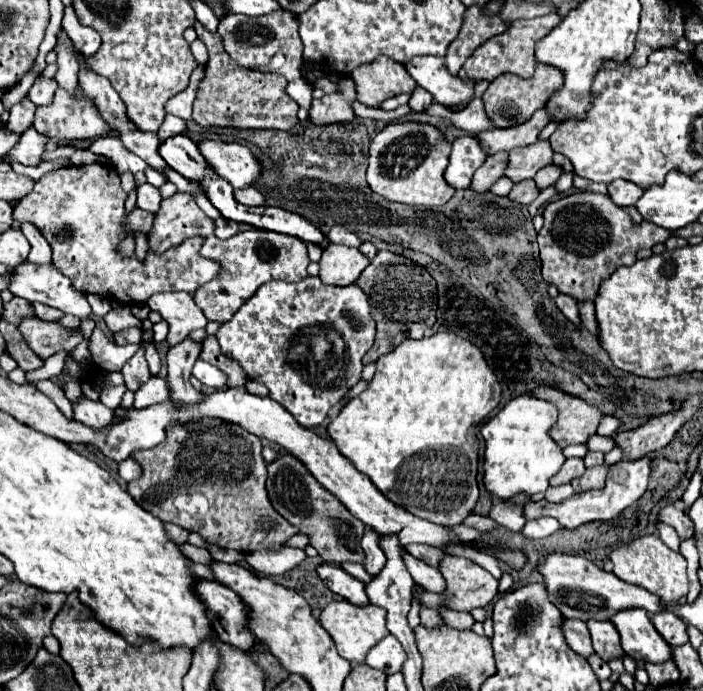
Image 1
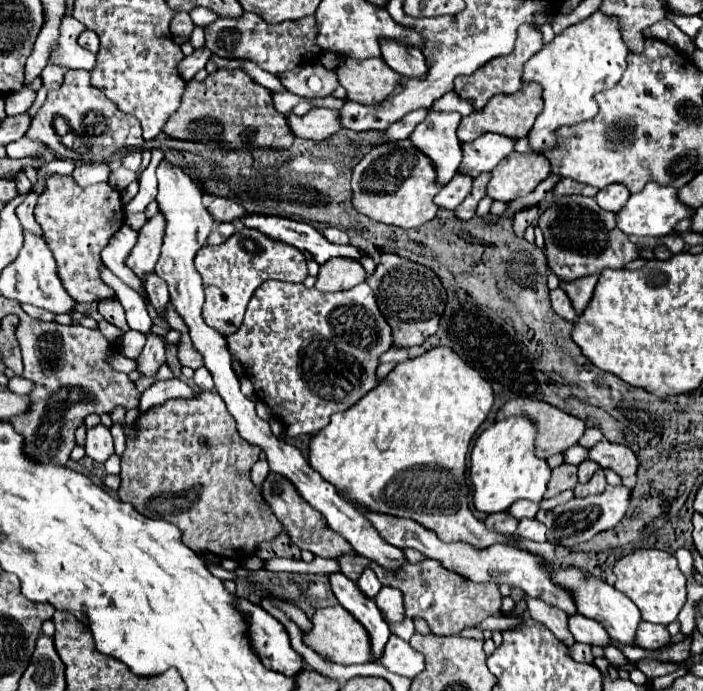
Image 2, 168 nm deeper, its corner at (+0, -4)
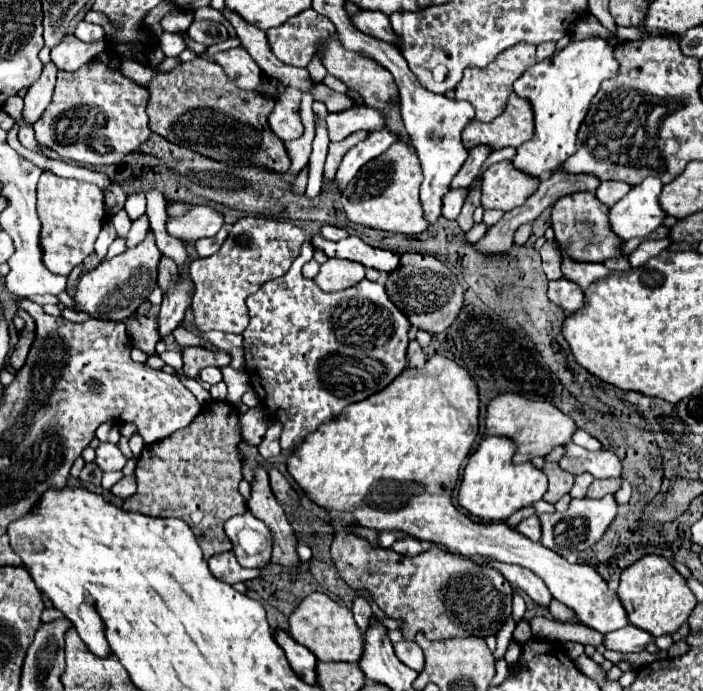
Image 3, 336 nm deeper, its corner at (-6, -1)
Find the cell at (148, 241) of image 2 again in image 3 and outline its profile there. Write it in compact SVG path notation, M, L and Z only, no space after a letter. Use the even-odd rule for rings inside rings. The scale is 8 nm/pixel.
M150 231L140 245L124 251L118 257L102 261L96 269L80 277L74 295L74 311L84 311L92 319L104 321L124 321L132 317L138 307L148 299L152 287L156 287L160 255L162 253L154 243L154 233Z

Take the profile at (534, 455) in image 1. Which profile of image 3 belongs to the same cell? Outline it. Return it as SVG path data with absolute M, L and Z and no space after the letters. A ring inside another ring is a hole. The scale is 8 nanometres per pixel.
M484 437L464 467L462 483L458 489L458 505L470 515L492 523L506 521L514 511L540 501L548 487L546 475L540 469L534 469L530 463L512 465L512 455L514 443L510 439Z

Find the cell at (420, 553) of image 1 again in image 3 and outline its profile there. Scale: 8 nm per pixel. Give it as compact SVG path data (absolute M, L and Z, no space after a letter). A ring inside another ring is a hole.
M400 539L400 543L394 543L392 545L392 549L396 549L398 553L402 553L402 555L418 555L418 553L422 553L424 551L424 547L422 547L422 543L420 541L416 541L416 539Z

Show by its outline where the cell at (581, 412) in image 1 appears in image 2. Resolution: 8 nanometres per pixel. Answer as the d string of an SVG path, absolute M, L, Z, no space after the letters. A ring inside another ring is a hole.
M512 398L504 404L496 416L496 420L504 420L514 414L534 416L534 422L540 424L540 434L536 438L536 454L540 458L548 458L552 454L566 452L572 448L582 434L586 432L586 422L562 412L560 408L532 398Z

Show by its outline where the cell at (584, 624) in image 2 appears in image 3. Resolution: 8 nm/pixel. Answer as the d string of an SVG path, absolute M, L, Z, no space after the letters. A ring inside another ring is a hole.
M552 599L550 601L550 605L546 607L548 609L548 613L556 619L556 621L568 621L568 623L578 623L578 619L576 619L576 613L574 611L568 611L568 607L564 607L560 601L556 601L556 599Z

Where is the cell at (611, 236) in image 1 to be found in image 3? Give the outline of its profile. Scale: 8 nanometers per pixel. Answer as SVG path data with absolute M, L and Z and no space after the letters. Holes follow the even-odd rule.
M570 193L556 201L552 207L552 229L556 233L558 245L572 255L576 261L598 261L604 263L610 257L616 257L616 247L620 239L608 231L608 207L596 199L594 193Z

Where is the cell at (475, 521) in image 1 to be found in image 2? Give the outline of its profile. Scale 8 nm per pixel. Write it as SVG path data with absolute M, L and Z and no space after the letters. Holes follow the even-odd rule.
M488 514L484 524L486 524L486 528L496 530L500 534L514 534L516 526L518 526L518 520L512 518L510 514Z

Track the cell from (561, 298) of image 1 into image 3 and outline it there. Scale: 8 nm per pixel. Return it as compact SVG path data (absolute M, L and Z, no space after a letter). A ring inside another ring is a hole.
M560 277L556 281L550 281L548 297L550 297L552 303L562 307L566 313L574 313L584 303L582 287L576 285L574 281L570 281L570 279L564 279L564 277Z

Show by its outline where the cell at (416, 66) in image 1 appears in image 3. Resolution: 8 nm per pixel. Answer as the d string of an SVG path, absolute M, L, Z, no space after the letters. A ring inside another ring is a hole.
M358 11L356 15L350 15L350 21L358 31L362 31L370 37L376 37L376 39L382 39L388 43L396 43L394 31L388 29L390 21L380 11Z

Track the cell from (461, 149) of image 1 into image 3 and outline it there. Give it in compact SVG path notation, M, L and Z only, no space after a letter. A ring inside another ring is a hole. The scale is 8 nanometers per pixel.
M460 189L460 191L448 191L448 195L444 195L442 215L444 215L446 219L456 219L456 217L460 215L464 197L466 197L466 189Z

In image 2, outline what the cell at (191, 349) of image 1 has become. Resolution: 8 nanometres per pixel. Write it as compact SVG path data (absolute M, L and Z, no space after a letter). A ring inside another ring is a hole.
M202 391L200 394L196 394L194 398L172 398L172 400L166 400L164 404L158 404L150 410L146 410L138 420L136 420L136 426L134 426L134 434L126 438L126 450L122 454L122 484L118 488L118 494L120 494L120 500L122 502L130 502L140 514L148 516L148 518L158 518L158 520L166 520L166 522L172 522L180 528L182 532L182 542L192 548L194 552L212 552L216 556L222 556L222 558L232 558L232 560L246 560L250 556L254 556L254 550L262 544L262 542L268 542L268 540L274 540L278 534L282 534L282 524L274 518L274 514L268 510L268 504L264 502L262 498L262 490L250 480L250 470L252 466L258 462L258 446L250 446L250 442L246 442L238 430L236 430L236 422L232 418L232 414L226 410L226 404L222 402L222 398L218 393L212 393L211 391Z

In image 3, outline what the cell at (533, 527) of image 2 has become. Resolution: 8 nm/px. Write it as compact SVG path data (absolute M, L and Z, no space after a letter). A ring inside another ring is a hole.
M532 515L532 517L524 519L524 521L520 521L514 529L516 529L518 533L522 533L524 537L532 539L532 541L538 541L538 539L540 539L540 521L538 521L536 515Z

